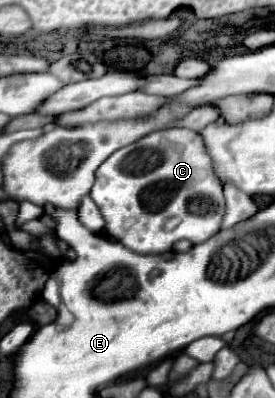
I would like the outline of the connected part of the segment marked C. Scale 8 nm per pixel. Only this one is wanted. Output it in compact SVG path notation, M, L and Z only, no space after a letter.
M190 129L152 131L150 135L114 151L96 171L92 199L104 215L106 233L138 253L164 253L180 239L202 243L222 229L222 215L226 213L222 181L214 175L212 159L202 137Z

